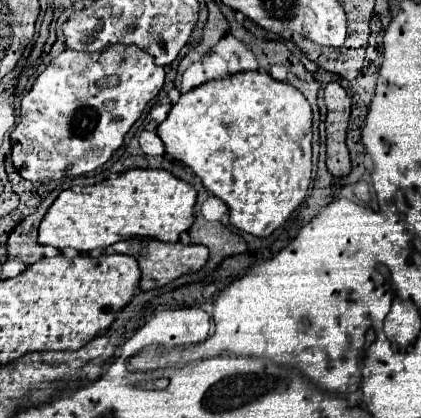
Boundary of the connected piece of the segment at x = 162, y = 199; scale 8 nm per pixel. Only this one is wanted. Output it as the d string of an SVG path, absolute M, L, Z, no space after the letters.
M132 168L132 170L122 172L118 178L108 178L92 186L74 186L74 188L60 192L60 196L54 200L52 208L46 212L46 216L40 222L38 242L54 246L58 250L70 246L78 252L104 250L118 240L134 238L134 236L154 238L160 242L178 242L178 236L186 232L194 222L194 214L192 214L194 202L196 202L196 190L188 182L176 178L172 172Z

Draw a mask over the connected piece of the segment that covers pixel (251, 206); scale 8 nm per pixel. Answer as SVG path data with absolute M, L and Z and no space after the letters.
M254 70L254 72L238 72L234 76L226 76L226 78L220 78L220 80L212 80L212 82L204 82L202 86L182 94L178 98L178 102L172 106L168 118L158 124L158 130L156 134L160 136L160 140L164 142L166 146L166 152L180 160L182 164L190 166L192 172L196 176L202 178L202 184L208 192L212 192L216 198L220 198L222 202L228 204L228 216L230 216L230 222L238 228L238 230L244 230L248 234L254 234L254 236L260 236L260 238L266 238L270 236L274 230L278 230L288 218L290 214L306 200L306 194L308 194L308 188L310 188L310 182L312 182L312 110L310 110L310 104L308 100L304 98L304 94L294 88L292 84L288 82L278 82L274 80L270 74L266 72L260 72L260 70Z

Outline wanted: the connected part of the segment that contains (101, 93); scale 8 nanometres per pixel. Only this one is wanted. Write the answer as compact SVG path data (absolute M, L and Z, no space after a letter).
M110 44L102 52L76 52L66 48L36 78L32 90L20 102L20 122L10 134L12 162L18 174L30 182L60 180L96 170L122 146L126 132L140 118L146 104L164 84L164 68L146 50L126 44Z

